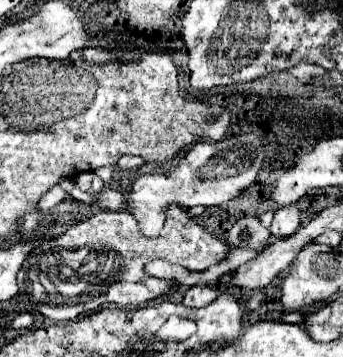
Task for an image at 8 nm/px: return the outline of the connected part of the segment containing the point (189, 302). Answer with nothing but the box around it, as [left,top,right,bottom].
[183,286,217,308]

